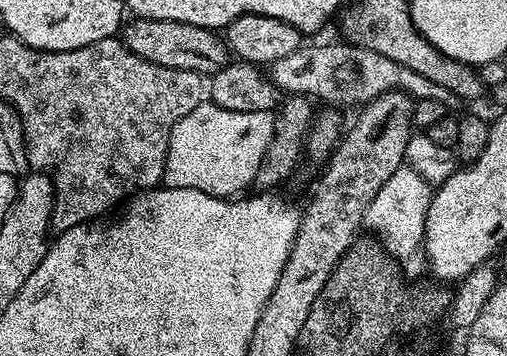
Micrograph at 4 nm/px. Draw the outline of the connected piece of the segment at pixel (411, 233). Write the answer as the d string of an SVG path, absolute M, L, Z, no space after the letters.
M401 166L375 195L367 208L365 225L377 236L387 254L402 260L418 252L424 241L425 216L428 213L432 188L409 166Z

